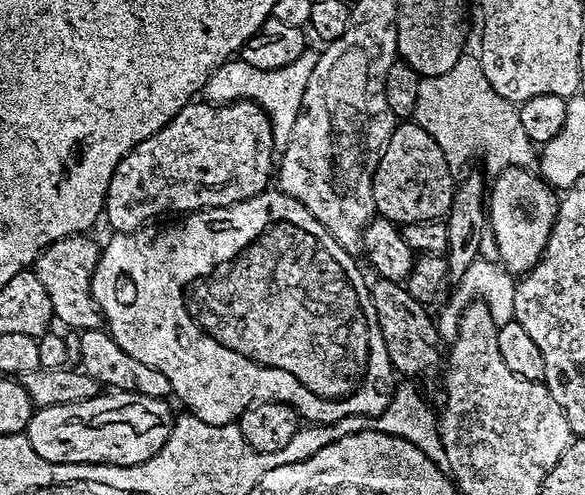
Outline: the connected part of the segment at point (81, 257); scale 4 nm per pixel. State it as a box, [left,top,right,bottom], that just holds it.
[32,233,103,331]

